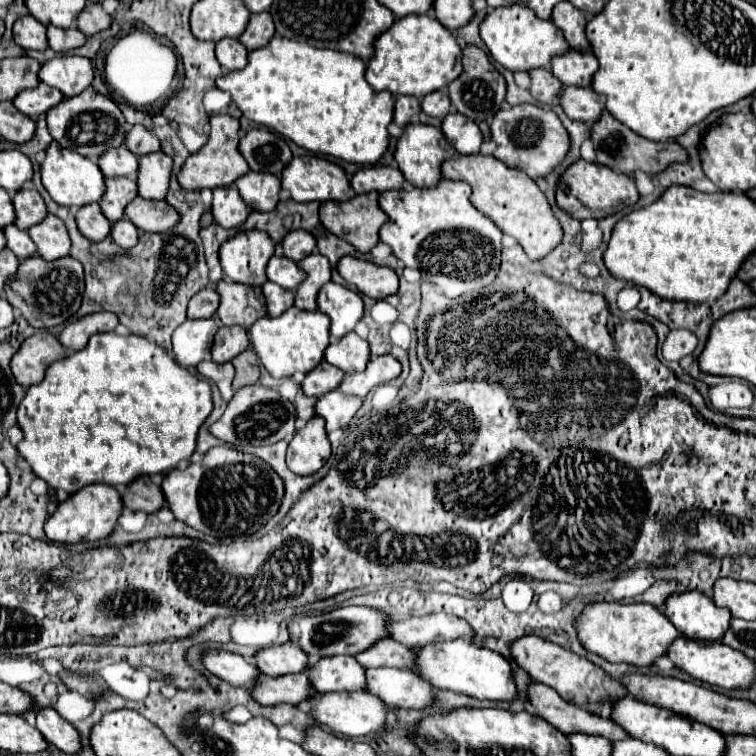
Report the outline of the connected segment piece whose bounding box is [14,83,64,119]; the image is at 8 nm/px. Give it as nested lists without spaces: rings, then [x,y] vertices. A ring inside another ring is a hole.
[[[40,83],[34,91],[22,91],[14,99],[14,105],[24,115],[30,115],[32,119],[36,119],[40,113],[46,113],[48,109],[56,107],[62,99],[64,99],[64,95],[58,89],[52,89],[46,83]]]

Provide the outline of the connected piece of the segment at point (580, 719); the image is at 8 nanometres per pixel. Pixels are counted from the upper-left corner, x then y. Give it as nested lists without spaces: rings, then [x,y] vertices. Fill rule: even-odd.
[[[532,683],[528,697],[530,697],[530,705],[536,707],[538,715],[544,717],[556,729],[560,729],[564,735],[586,733],[586,735],[602,735],[610,741],[632,739],[612,719],[594,715],[594,713],[562,699],[554,689],[550,689],[546,685]]]

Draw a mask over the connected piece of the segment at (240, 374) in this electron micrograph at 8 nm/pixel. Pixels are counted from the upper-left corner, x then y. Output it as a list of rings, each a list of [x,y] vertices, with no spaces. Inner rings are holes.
[[[246,349],[242,355],[238,355],[232,361],[232,365],[236,367],[236,377],[234,377],[234,383],[232,383],[234,389],[258,383],[260,361],[258,361],[258,357],[256,357],[256,353],[252,349]]]

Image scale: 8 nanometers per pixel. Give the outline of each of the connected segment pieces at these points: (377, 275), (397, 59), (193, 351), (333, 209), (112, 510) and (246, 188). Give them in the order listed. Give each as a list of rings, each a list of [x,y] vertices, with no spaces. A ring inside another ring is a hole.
[[[344,257],[338,263],[338,273],[362,295],[368,295],[376,301],[386,299],[398,291],[398,275],[390,267],[380,267],[370,261]]]
[[[408,15],[376,39],[376,53],[368,61],[366,81],[374,93],[390,91],[392,95],[426,97],[428,93],[446,89],[462,73],[462,47],[456,37],[432,15]]]
[[[212,317],[210,319],[188,319],[186,323],[182,323],[172,335],[176,361],[180,365],[194,367],[210,359],[210,349],[212,349],[216,331],[218,331],[218,325]]]
[[[370,191],[370,193],[364,193],[364,195],[356,195],[354,199],[344,201],[344,203],[324,201],[320,205],[320,221],[330,233],[334,233],[336,237],[350,243],[356,251],[370,253],[370,249],[380,243],[380,237],[378,237],[380,227],[388,221],[388,215],[378,205],[378,197],[380,197],[380,193]]]
[[[94,483],[90,487],[84,487],[82,491],[74,493],[68,497],[68,501],[60,503],[54,511],[54,515],[50,515],[50,519],[46,521],[46,537],[54,543],[84,543],[84,541],[98,541],[98,539],[106,539],[114,533],[116,523],[122,515],[124,503],[120,493],[110,487],[110,485],[102,485],[102,483]]]
[[[246,173],[236,181],[236,187],[244,199],[244,203],[254,211],[272,211],[278,205],[280,195],[280,179],[276,175],[262,173]]]

